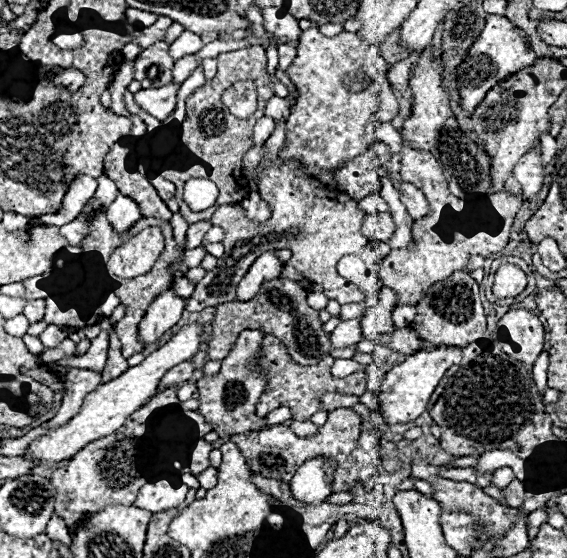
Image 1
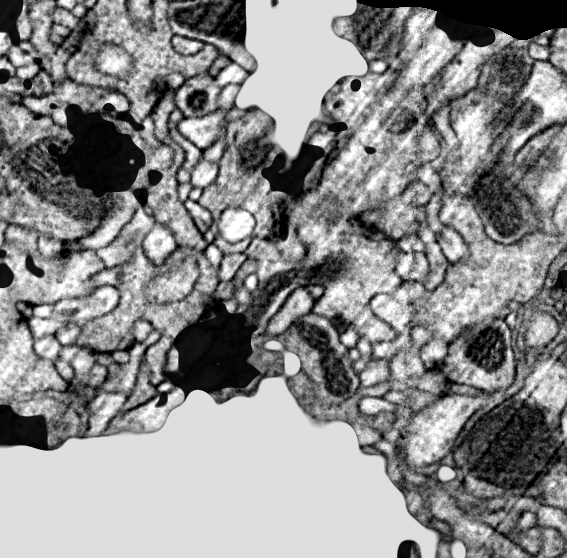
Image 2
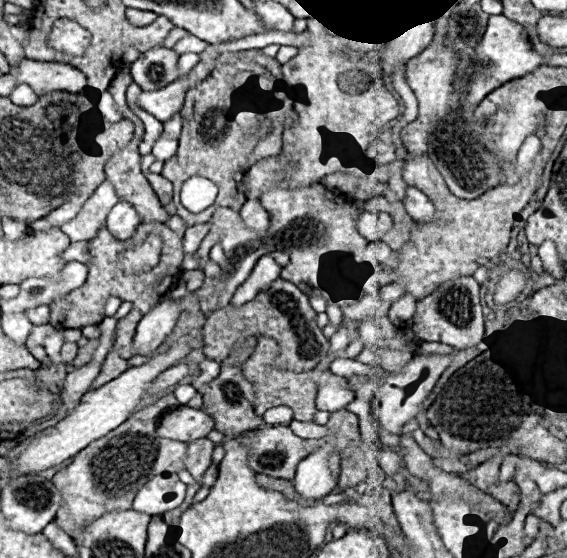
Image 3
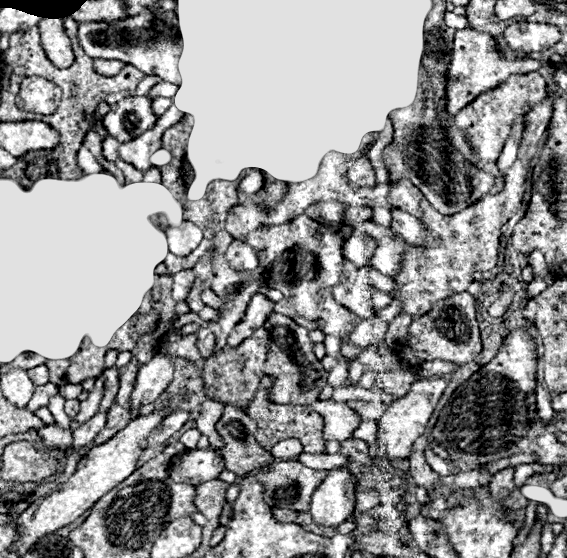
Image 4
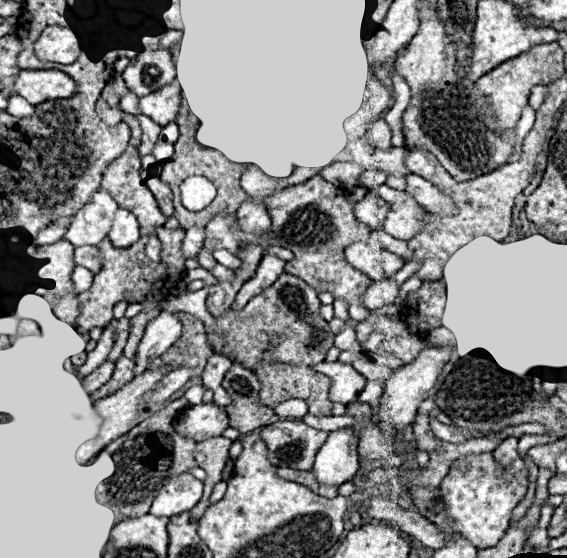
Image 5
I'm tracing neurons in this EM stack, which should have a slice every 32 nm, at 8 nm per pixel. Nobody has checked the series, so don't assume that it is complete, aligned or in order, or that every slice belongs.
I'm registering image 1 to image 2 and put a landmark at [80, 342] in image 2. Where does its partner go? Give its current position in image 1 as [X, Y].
[49, 319]

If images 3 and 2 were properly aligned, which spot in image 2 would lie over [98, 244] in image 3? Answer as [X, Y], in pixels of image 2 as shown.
[133, 269]

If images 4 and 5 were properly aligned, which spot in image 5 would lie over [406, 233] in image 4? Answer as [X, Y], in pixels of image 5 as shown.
[419, 198]

